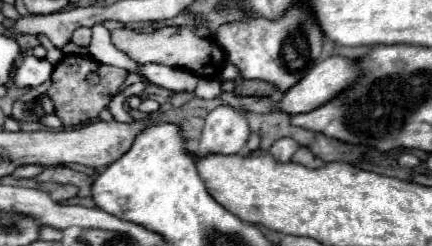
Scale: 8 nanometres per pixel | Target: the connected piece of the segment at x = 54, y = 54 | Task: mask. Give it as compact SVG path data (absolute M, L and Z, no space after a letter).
M38 36L38 40L40 40L40 44L48 50L46 60L48 60L50 64L54 64L54 66L56 66L56 64L62 60L62 56L64 56L64 54L62 54L62 50L58 50L58 48L56 48L56 46L46 38L46 36Z

